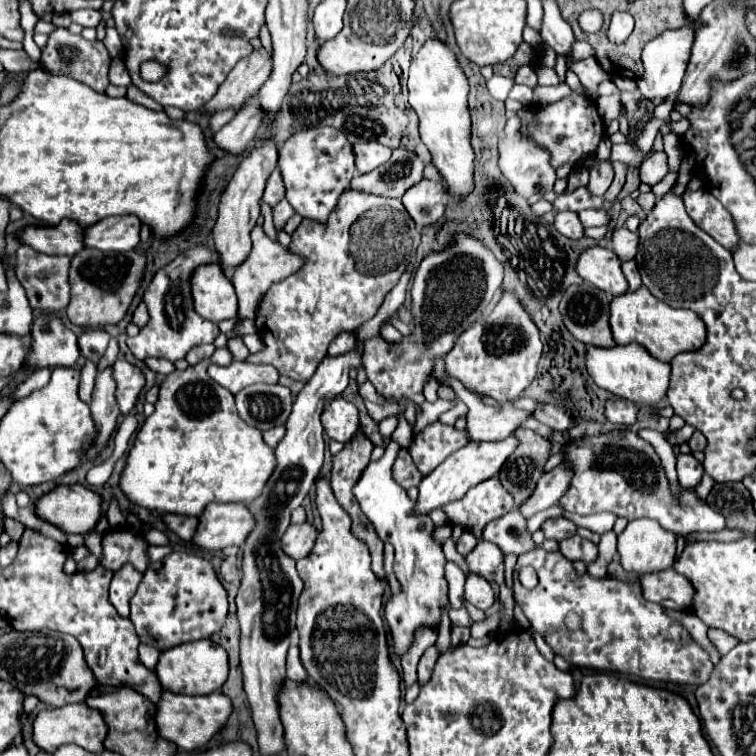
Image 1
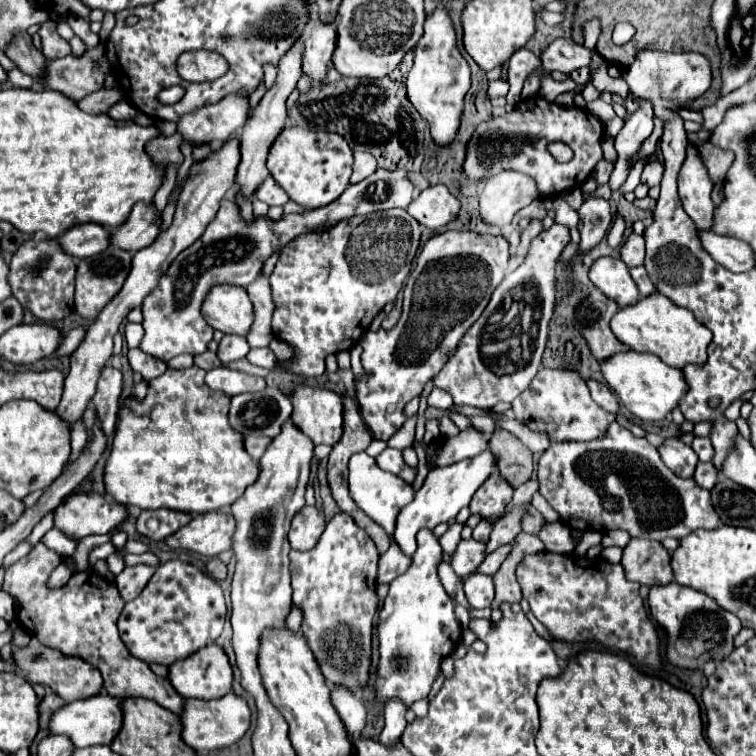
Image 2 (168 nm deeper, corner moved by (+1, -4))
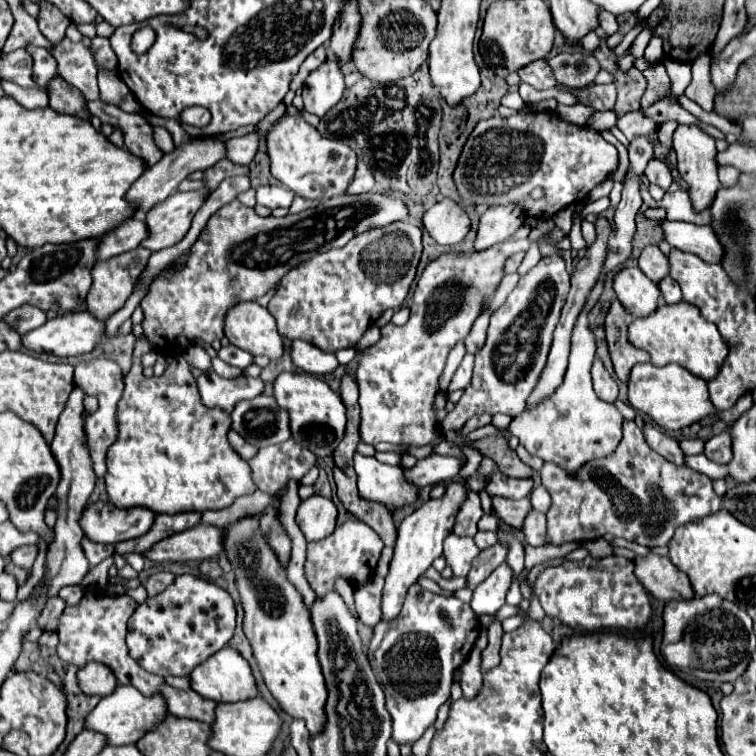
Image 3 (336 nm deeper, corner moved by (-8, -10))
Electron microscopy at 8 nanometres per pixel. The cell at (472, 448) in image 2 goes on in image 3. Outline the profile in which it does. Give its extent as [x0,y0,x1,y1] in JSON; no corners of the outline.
[403,455,465,487]

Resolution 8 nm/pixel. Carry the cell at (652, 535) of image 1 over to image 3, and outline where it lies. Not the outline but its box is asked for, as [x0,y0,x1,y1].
[635,553,695,601]

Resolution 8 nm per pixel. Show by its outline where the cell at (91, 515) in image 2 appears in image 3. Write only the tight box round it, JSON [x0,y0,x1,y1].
[81,503,155,543]

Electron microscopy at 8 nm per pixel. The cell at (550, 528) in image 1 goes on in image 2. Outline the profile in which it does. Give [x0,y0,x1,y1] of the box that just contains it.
[522,507,546,535]

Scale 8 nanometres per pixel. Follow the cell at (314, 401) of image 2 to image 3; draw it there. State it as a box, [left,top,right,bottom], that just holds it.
[273,373,345,457]

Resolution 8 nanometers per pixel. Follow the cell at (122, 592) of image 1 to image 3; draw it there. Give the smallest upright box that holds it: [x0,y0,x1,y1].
[145,571,175,597]

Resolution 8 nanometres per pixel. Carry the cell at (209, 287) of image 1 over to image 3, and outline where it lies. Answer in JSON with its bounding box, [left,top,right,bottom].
[225,301,283,359]

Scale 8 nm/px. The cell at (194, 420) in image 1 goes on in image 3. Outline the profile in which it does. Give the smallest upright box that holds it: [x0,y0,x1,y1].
[105,349,255,513]

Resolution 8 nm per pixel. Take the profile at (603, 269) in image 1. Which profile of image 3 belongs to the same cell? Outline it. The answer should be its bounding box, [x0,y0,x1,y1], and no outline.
[613,267,661,317]

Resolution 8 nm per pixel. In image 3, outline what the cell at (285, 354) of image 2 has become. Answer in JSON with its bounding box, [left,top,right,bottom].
[291,341,339,375]

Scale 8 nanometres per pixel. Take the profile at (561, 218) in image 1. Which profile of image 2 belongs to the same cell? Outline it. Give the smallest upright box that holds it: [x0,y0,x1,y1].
[434,223,570,409]

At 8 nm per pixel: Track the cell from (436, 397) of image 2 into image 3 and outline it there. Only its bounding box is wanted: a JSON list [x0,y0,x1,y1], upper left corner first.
[447,353,473,393]

